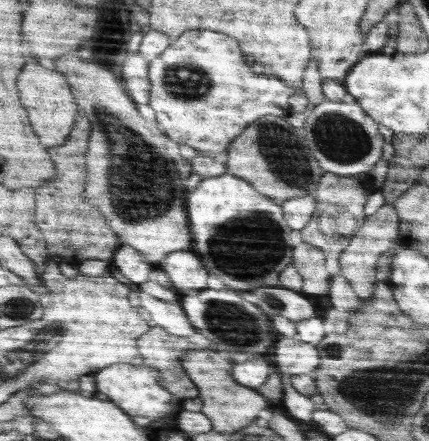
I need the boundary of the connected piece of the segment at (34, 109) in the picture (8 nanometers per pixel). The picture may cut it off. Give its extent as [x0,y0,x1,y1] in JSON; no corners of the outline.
[17,56,80,148]

